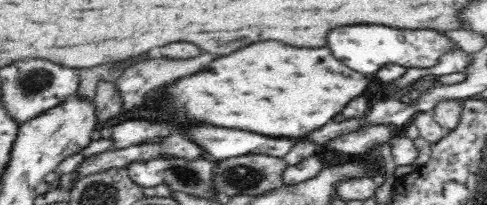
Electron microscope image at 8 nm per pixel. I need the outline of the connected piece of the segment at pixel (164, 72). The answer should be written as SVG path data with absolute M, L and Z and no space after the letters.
M203 53L193 59L149 59L143 63L136 63L123 71L113 84L120 91L124 101L124 109L129 111L145 101L145 93L151 89L157 89L165 83L171 83L179 77L187 77L191 73L197 73L205 69L215 55Z

